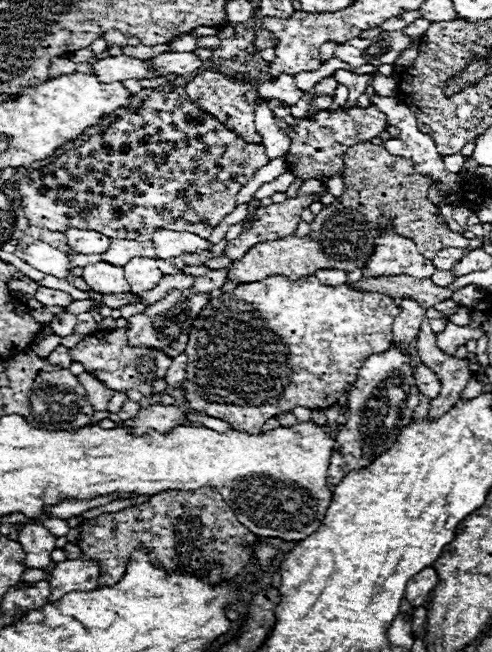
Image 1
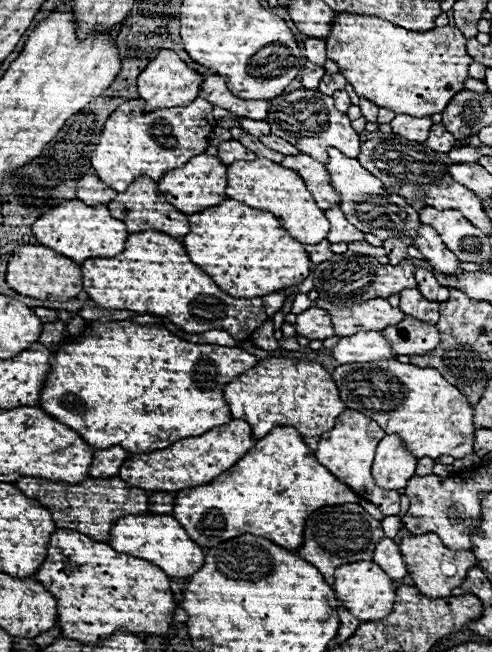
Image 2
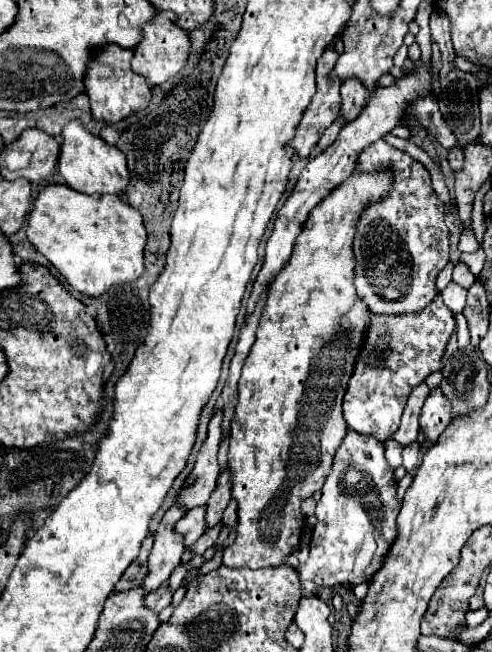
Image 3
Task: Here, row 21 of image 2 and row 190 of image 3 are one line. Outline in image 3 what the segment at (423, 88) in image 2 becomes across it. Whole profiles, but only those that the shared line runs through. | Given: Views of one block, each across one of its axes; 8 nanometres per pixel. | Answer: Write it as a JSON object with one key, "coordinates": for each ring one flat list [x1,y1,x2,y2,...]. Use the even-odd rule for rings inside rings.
{"coordinates":[[378,168,374,174,372,172,354,172,342,186,336,186,336,190,332,190,330,196,326,196,308,216,296,244,294,244,294,252,288,260,288,264,278,272,278,276,274,278,274,282,268,288,268,300,264,306,264,312,260,316,260,324,256,330,256,342,250,348,250,354,244,362,242,368,242,378,238,382,238,404,236,404,236,412,232,418,232,428,230,428,230,450,228,450,228,472,230,472,230,482,232,482,232,498,238,502,238,522,236,522,236,540,232,550,236,550,236,556,256,556,256,568,274,568,286,562,286,558,292,554,292,550,300,544,300,538,304,534,304,516,300,512,300,502,304,498,310,498,316,490,320,490,332,470,332,458,334,452,338,450,344,434,346,434,346,422,342,418,342,398,344,398,344,390,346,390,346,380,352,376,352,366,356,362,360,344,362,344,362,336,368,324,368,308,364,308,364,302,360,302,360,298,356,298,356,290,354,290,354,282,352,282,352,270,354,270,354,254,352,254,352,240,354,240,354,224,356,218,360,216,360,208,364,210,364,206,368,202,374,202,378,198,382,198,388,188,390,188,390,174,384,168]]}

